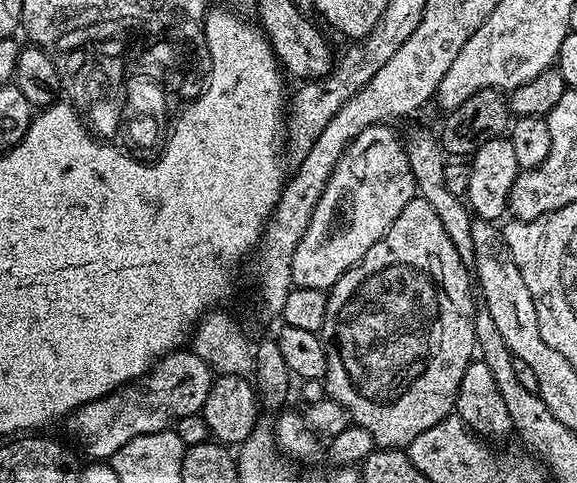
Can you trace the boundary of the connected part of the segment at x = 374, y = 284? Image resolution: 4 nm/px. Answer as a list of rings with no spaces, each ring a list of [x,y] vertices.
[[[415,196],[413,201],[400,211],[400,215],[388,227],[385,235],[379,239],[340,279],[328,290],[326,299],[326,314],[320,330],[322,346],[326,348],[326,376],[325,396],[334,400],[344,407],[351,416],[353,424],[363,434],[366,433],[375,442],[375,446],[384,449],[401,449],[408,447],[416,435],[428,431],[428,427],[436,427],[445,417],[455,412],[458,403],[458,392],[460,391],[460,379],[464,379],[464,371],[470,366],[476,357],[476,344],[474,337],[474,317],[476,314],[476,293],[472,288],[472,273],[468,265],[461,261],[453,246],[452,239],[448,237],[444,224],[441,223],[439,215],[429,206],[421,196]]]

